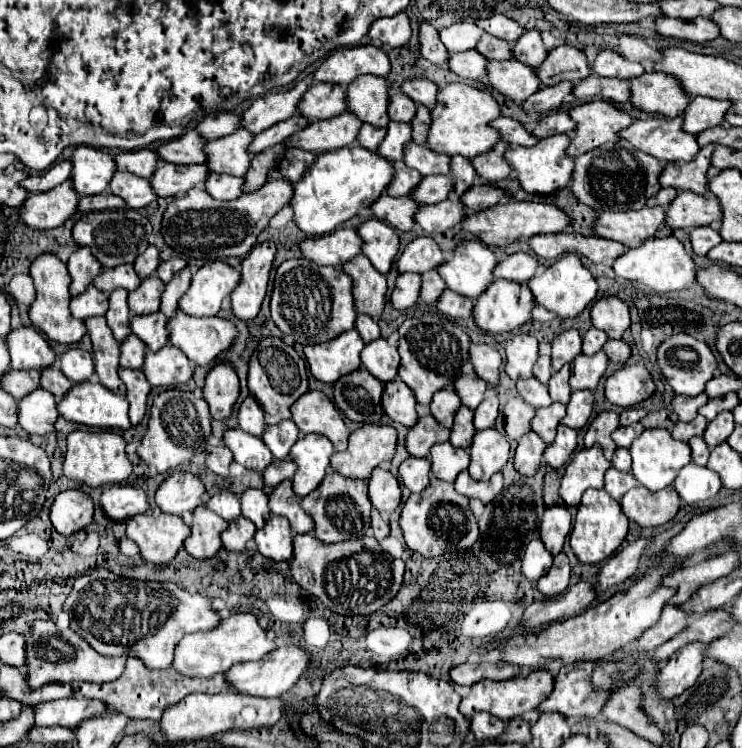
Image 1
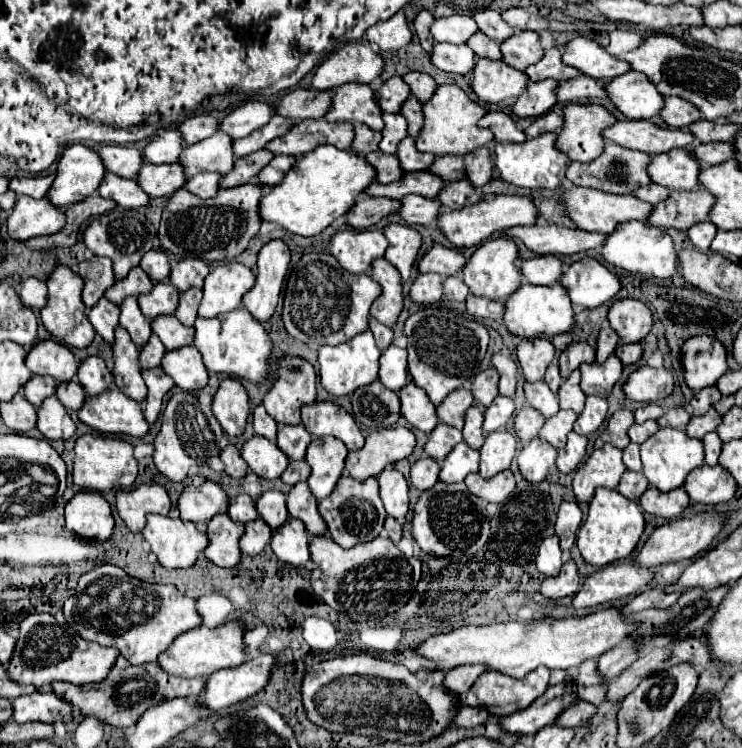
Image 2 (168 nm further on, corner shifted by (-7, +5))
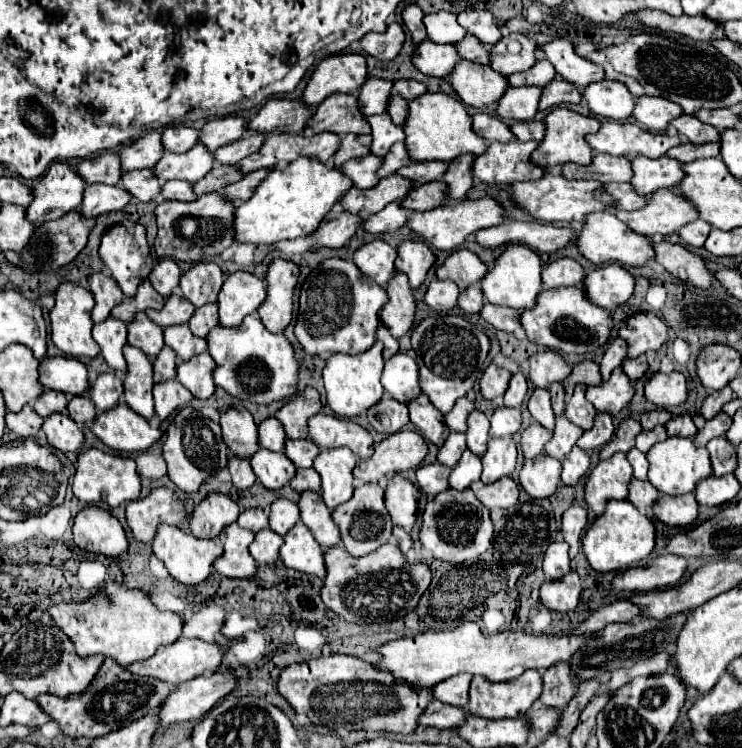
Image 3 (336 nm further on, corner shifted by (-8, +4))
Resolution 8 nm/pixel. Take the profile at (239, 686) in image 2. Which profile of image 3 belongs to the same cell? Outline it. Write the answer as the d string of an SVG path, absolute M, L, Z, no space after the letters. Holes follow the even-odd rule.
M212 674L208 678L192 678L188 682L178 684L162 702L158 710L158 726L164 728L174 722L200 720L212 706L232 692L236 686L234 676Z

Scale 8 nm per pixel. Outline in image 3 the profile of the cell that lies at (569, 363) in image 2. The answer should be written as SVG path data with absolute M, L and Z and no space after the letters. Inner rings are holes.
M584 360L584 362L576 364L572 368L570 378L564 382L566 396L572 396L576 384L586 384L586 386L598 386L598 384L602 384L602 376L600 376L598 364L592 362L592 360Z

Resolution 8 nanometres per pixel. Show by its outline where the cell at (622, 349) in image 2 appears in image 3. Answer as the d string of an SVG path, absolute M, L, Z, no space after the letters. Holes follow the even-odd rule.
M642 356L642 358L634 358L634 360L630 360L630 358L626 358L626 362L622 364L622 370L626 372L626 376L630 378L630 380L642 380L644 376L646 376L646 372L648 372L648 360L646 360L646 356Z

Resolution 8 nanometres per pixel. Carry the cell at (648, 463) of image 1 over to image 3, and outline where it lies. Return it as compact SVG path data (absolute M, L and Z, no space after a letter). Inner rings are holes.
M674 436L674 438L668 438L666 442L658 442L658 446L650 448L648 462L650 462L650 470L648 470L650 484L656 490L660 490L662 494L668 494L668 496L690 494L690 492L696 490L696 484L702 478L712 476L708 450L706 448L696 448L690 438Z

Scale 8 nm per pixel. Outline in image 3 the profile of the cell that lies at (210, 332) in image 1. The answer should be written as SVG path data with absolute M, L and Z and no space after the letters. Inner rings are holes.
M258 314L244 318L238 328L216 326L210 332L208 352L218 364L214 370L216 386L224 388L230 396L238 400L248 400L252 404L272 404L280 400L294 398L298 394L298 360L294 358L294 348L284 334L272 334L264 328Z

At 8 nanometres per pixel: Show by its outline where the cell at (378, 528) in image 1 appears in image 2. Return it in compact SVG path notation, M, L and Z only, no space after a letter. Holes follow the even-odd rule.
M387 515L387 519L385 519L385 531L389 533L389 539L391 539L393 543L397 543L397 541L401 539L401 529L403 529L403 527L401 527L401 523Z

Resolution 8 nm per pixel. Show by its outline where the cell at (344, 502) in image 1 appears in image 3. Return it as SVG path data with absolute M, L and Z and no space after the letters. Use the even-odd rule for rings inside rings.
M378 484L356 486L350 502L344 502L342 506L338 506L338 510L332 512L332 518L340 528L344 548L352 556L366 556L378 550L382 544L386 544L392 536L392 520L384 508L384 490Z

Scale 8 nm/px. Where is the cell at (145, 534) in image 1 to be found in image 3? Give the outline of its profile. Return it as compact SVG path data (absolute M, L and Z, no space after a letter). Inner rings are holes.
M158 526L158 534L154 538L154 544L152 544L152 550L156 554L158 560L164 562L164 566L168 568L170 576L186 586L196 586L200 582L204 582L208 576L210 576L210 570L212 570L212 564L216 558L222 556L222 542L216 538L216 540L200 540L200 538L194 538L190 532L186 530L180 530L180 528L174 528L174 526Z

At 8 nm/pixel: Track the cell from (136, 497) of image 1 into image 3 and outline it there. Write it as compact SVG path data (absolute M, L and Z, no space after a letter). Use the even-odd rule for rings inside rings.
M156 488L146 498L138 498L126 504L128 526L138 542L152 542L160 524L182 526L188 520L188 512L180 496L170 488Z

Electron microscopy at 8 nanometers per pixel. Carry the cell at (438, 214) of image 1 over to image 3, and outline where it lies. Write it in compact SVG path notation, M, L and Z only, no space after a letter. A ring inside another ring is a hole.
M394 202L390 206L386 206L384 210L362 220L362 228L368 234L382 234L388 230L398 230L406 224L408 214L410 214L408 210L402 210L402 206L398 206L398 202Z

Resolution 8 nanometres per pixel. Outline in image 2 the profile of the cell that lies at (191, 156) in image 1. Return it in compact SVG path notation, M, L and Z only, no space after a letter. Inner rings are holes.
M163 129L155 139L143 149L149 163L181 163L181 151L185 149L185 139L177 129Z

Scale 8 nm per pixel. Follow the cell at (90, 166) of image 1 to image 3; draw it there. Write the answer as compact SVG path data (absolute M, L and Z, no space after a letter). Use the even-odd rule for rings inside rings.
M56 162L42 176L42 180L32 188L34 200L26 208L26 220L40 226L42 222L62 218L62 214L72 212L82 202L84 182L74 174L74 168Z

